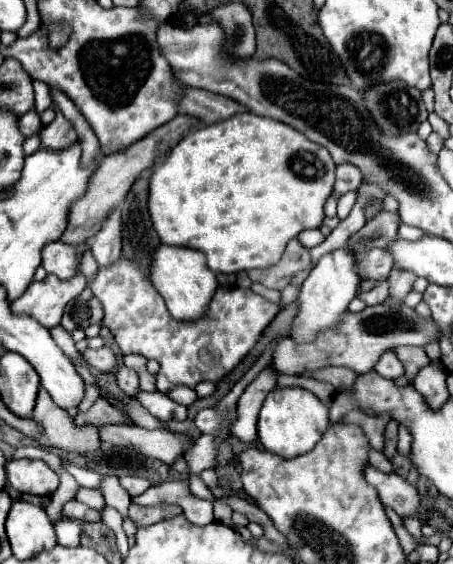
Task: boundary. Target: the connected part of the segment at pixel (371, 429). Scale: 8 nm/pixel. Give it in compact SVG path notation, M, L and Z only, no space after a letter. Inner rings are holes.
M351 410L349 414L345 414L345 416L341 418L341 422L361 422L361 426L363 426L367 438L369 438L369 444L371 444L375 450L383 452L383 442L385 442L383 432L385 432L385 426L387 426L389 418L391 418L391 416L389 416L387 412L381 414L381 416L377 416L377 418L373 418L373 416L367 416L367 414L359 412L359 410Z

